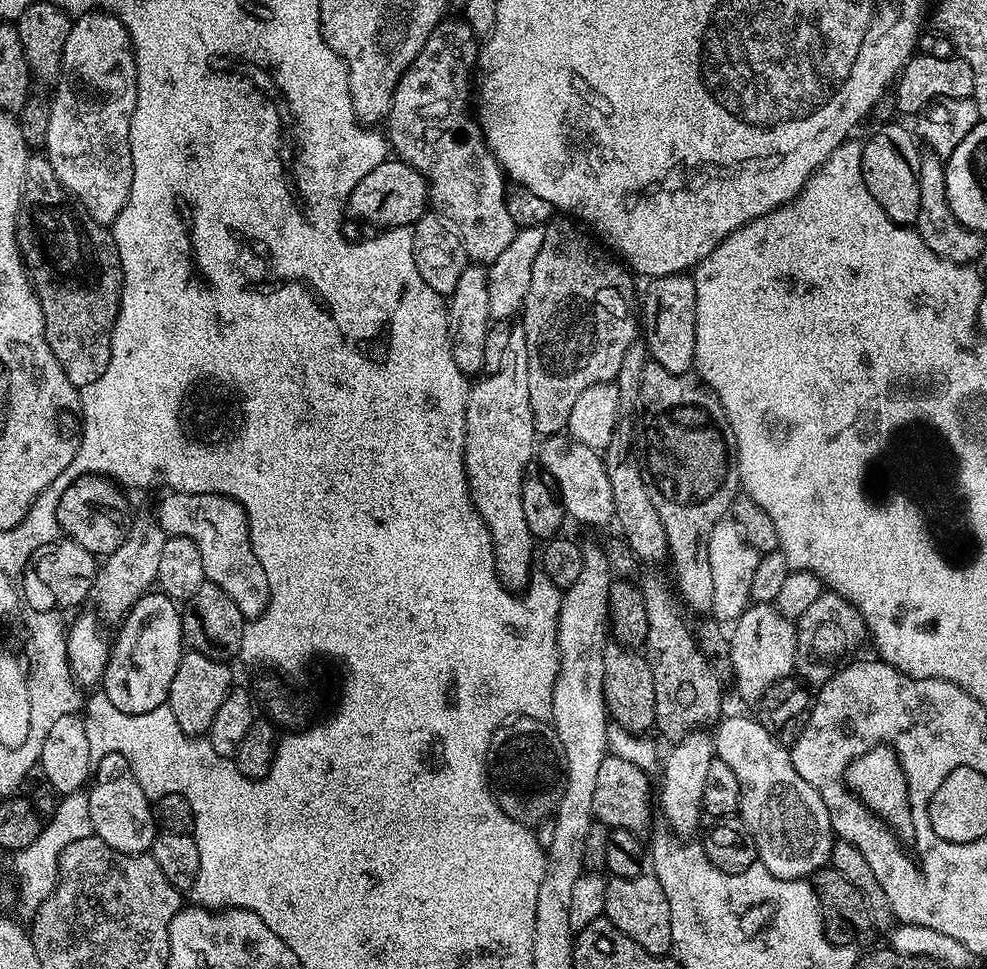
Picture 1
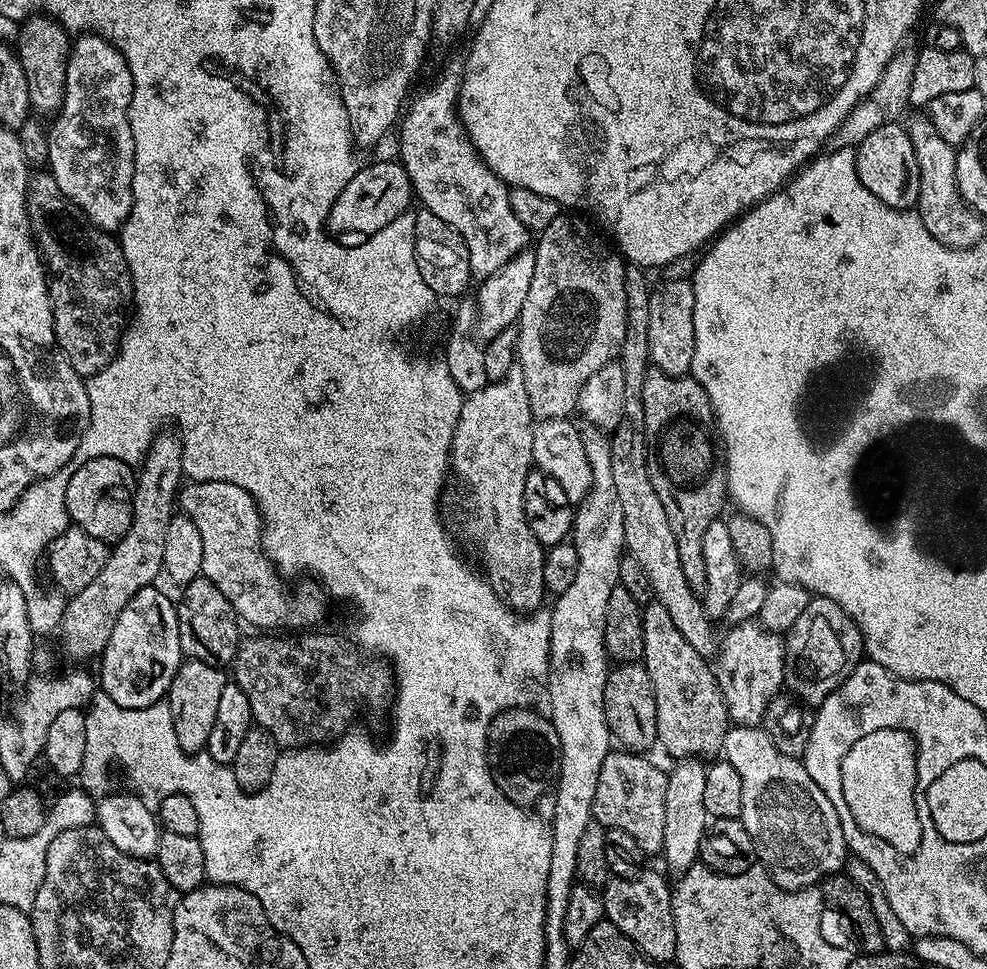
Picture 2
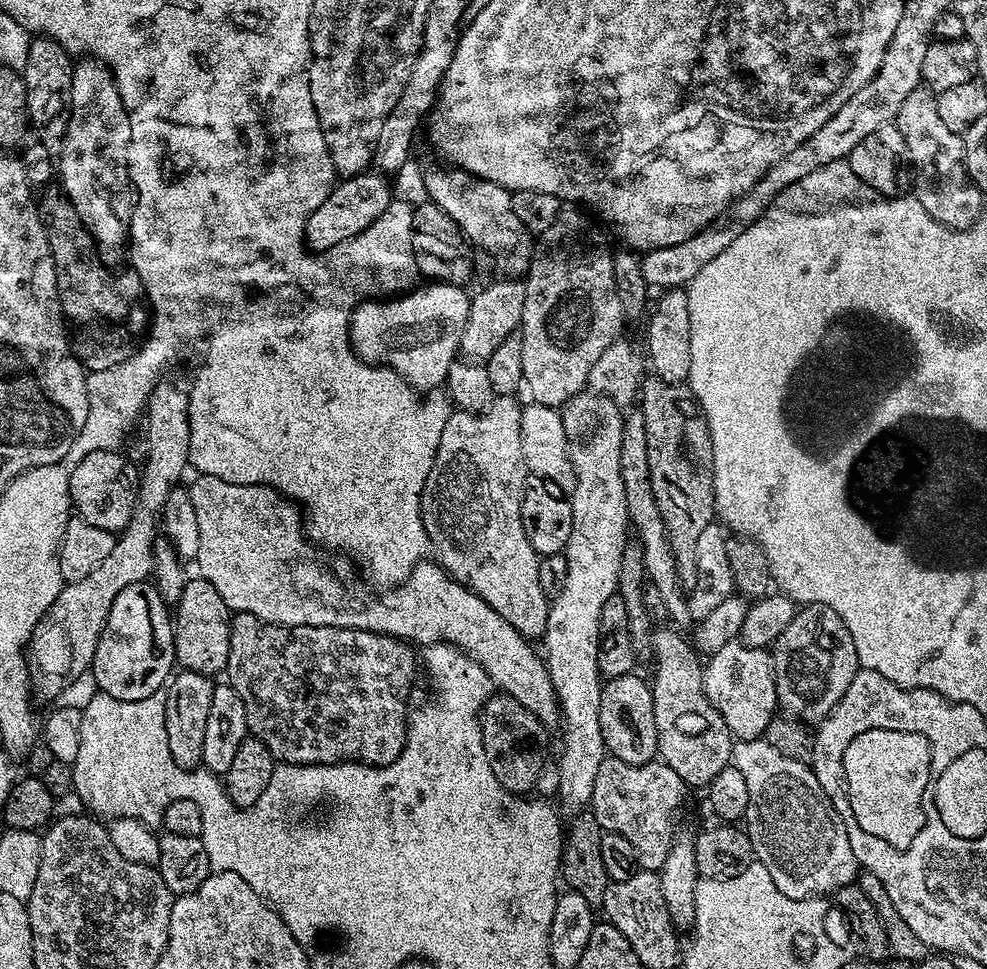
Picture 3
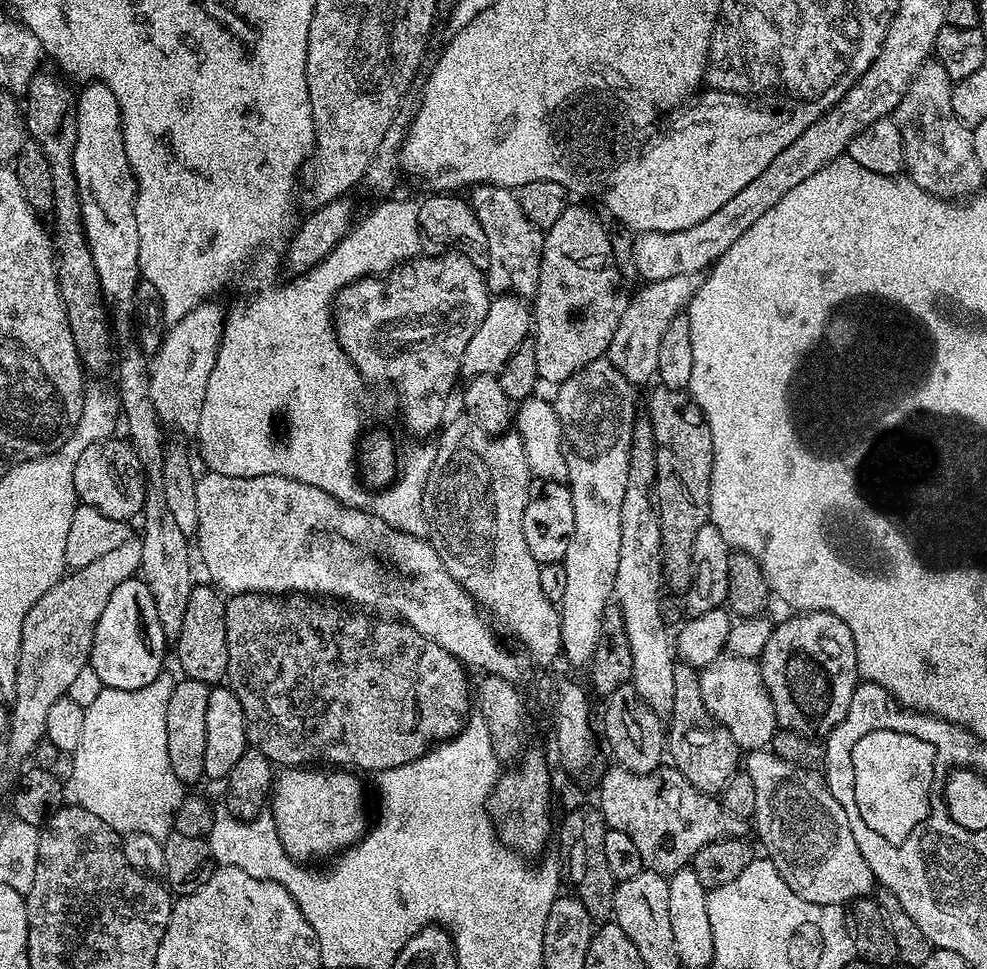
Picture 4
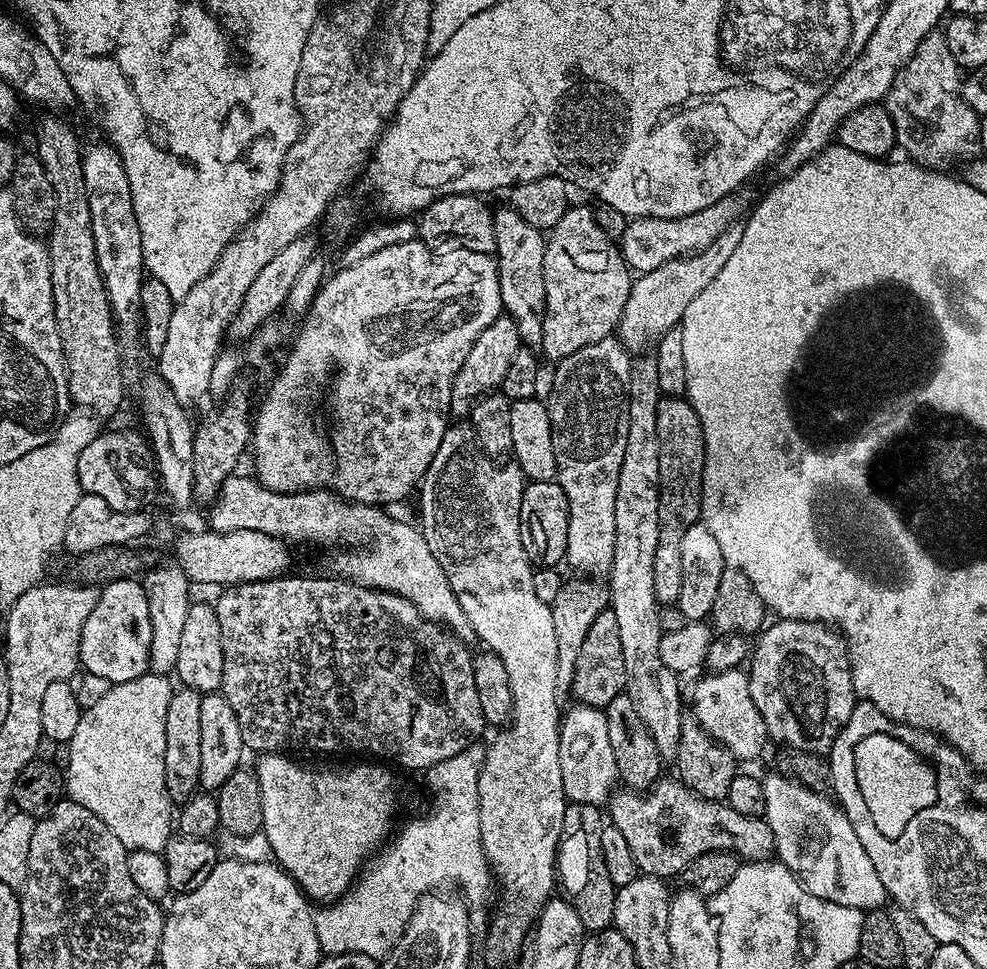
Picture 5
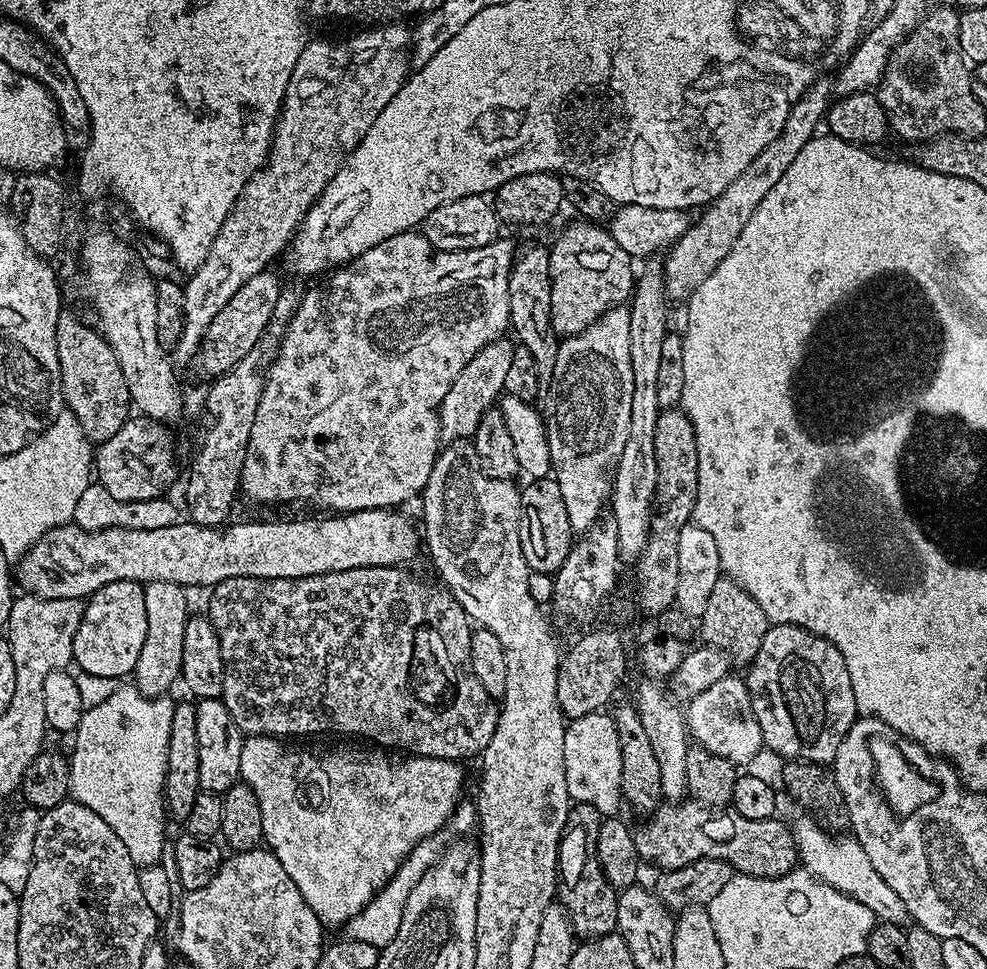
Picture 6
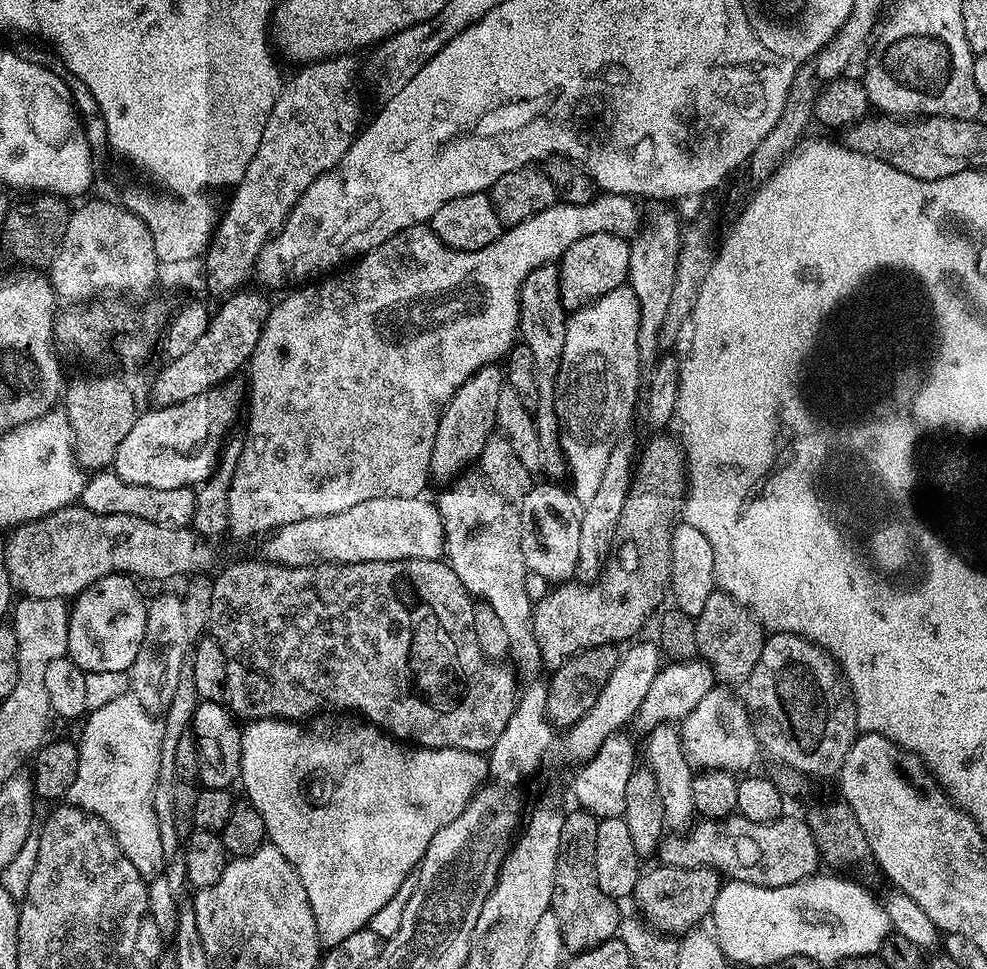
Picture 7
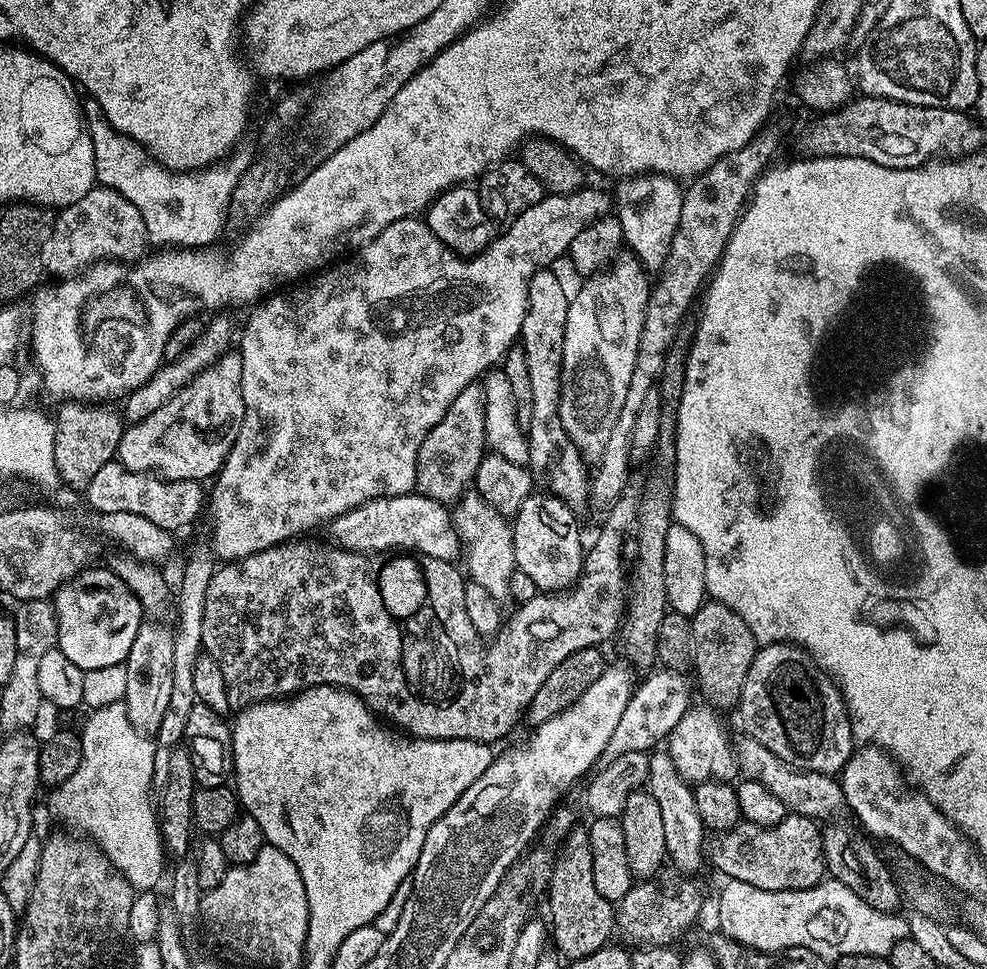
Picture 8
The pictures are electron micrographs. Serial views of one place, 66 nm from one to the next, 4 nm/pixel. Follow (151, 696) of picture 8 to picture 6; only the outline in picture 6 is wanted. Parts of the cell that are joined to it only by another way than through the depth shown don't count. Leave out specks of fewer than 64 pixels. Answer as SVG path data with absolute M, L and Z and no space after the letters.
M150 582L144 585L146 602L146 642L142 642L142 654L138 654L134 686L139 692L153 696L171 693L172 683L181 679L182 634L186 634L189 593L174 582Z

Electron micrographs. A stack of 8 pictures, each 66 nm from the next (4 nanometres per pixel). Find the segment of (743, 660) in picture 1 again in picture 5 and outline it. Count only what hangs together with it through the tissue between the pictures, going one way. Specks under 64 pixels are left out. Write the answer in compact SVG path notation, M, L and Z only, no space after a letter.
M740 668L704 674L696 684L694 719L719 744L726 746L726 750L730 750L737 761L752 760L763 754L764 747L769 747L766 722L762 722L762 714L758 714L758 706L754 706L754 698L750 698L747 671Z

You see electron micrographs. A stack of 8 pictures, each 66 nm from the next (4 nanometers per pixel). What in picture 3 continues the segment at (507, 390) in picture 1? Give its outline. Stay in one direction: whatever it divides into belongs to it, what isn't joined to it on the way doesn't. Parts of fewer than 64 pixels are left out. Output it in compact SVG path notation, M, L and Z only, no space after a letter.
M515 395L496 396L485 412L453 411L446 422L446 430L442 430L442 442L438 442L434 466L424 483L422 514L431 547L440 555L438 560L444 571L453 580L467 584L477 592L523 636L540 638L548 628L550 597L538 583L540 557L534 546L530 546L530 538L526 538L522 526L524 486L530 473L522 454L522 404L516 399Z

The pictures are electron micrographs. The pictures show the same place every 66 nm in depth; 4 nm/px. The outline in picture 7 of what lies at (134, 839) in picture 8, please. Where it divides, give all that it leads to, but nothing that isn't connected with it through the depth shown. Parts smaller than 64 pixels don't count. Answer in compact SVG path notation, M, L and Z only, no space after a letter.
M129 690L101 709L89 711L83 724L84 733L81 734L80 740L78 739L80 769L78 774L74 774L74 786L70 786L66 797L67 803L81 808L83 812L91 812L93 816L97 816L116 836L122 854L130 858L130 862L134 864L134 870L138 870L145 878L151 877L154 872L152 869L152 854L154 858L152 795L156 771L159 768L162 723L153 713L147 712L142 702L138 702L138 698L134 698L134 694Z

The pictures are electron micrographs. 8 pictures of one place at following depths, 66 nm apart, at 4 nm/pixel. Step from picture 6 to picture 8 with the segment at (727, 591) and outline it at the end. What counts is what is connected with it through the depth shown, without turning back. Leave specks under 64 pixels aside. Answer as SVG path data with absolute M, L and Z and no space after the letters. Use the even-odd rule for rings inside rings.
M709 599L690 617L691 671L696 672L698 692L717 710L735 709L740 702L742 686L750 670L750 662L756 657L758 641L750 634L750 628L742 622L730 606ZM700 683L700 688L699 684Z

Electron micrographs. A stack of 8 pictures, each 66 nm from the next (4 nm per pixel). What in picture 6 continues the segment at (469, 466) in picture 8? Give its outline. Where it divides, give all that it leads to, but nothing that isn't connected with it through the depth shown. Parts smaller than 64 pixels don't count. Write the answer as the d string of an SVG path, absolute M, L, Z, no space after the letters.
M501 338L490 342L462 366L462 374L454 378L450 386L450 394L440 407L440 434L448 442L464 442L467 438L475 437L478 422L482 422L482 414L486 414L505 395L506 374L510 371L510 361L514 358L513 341Z

